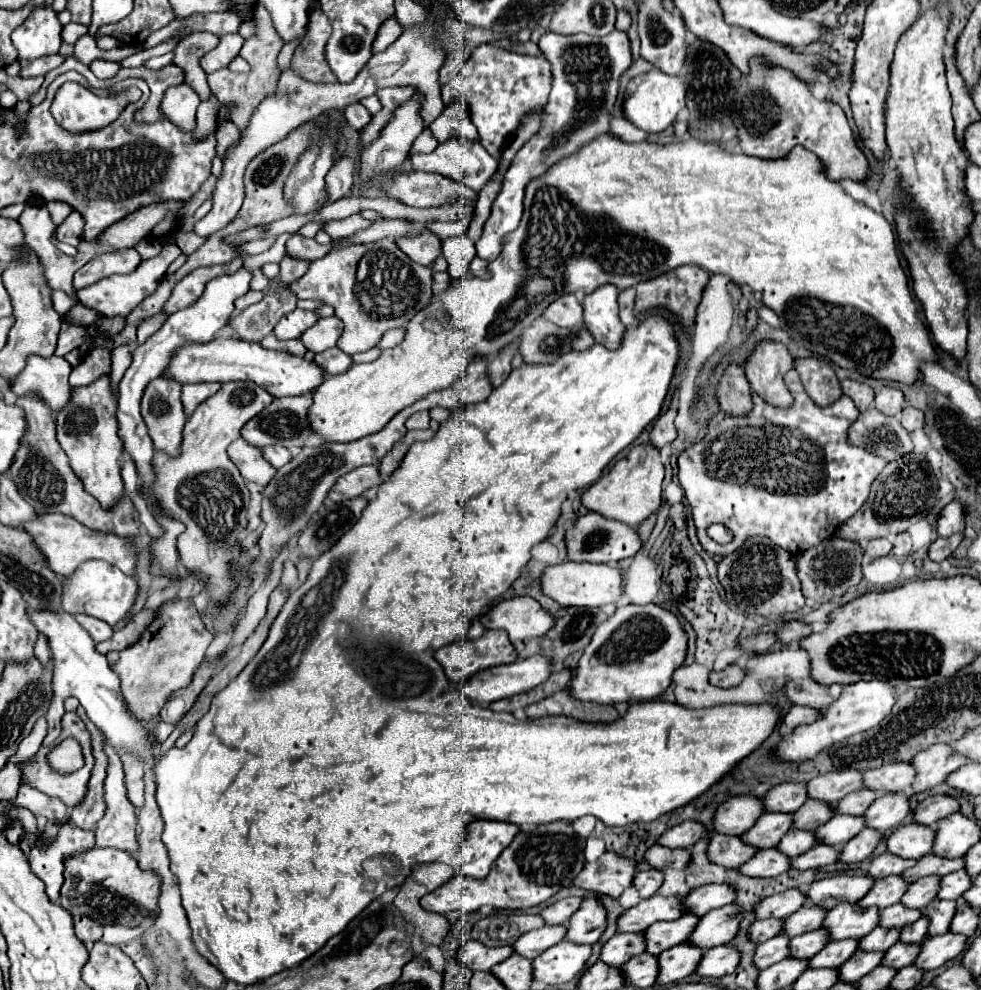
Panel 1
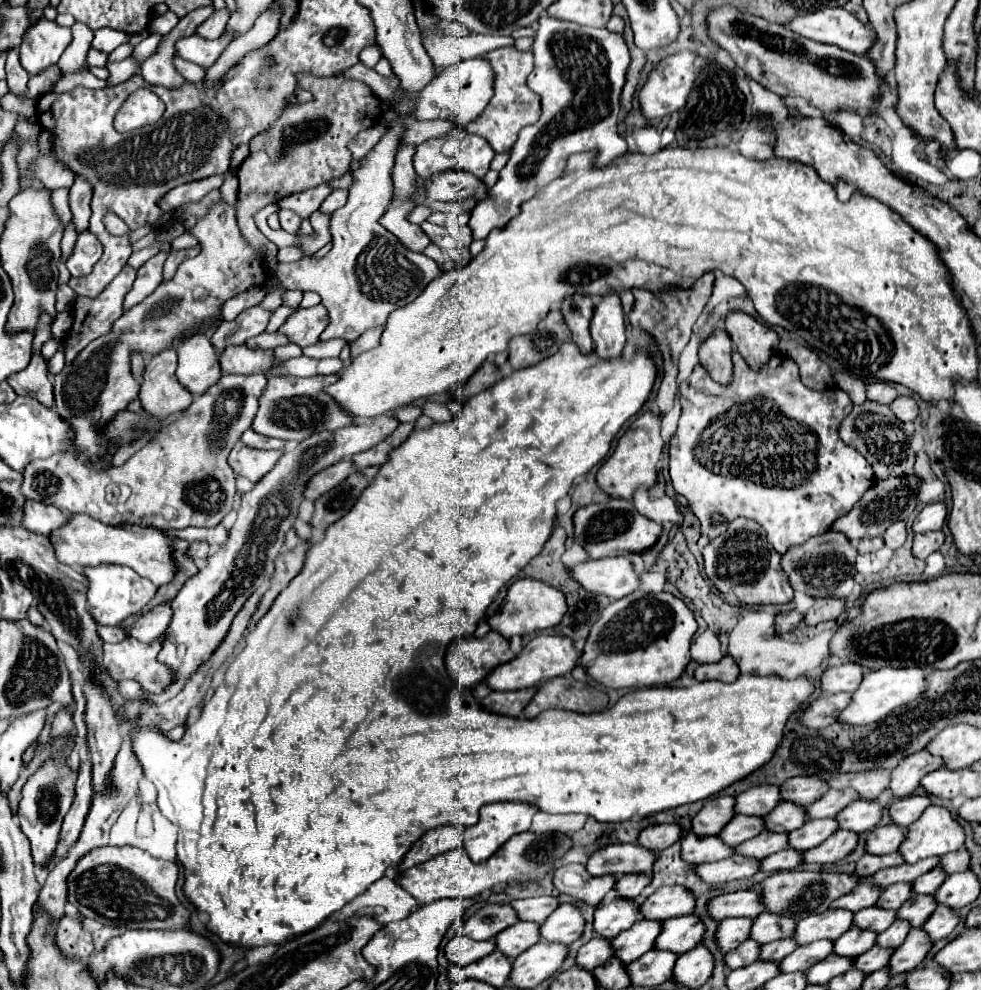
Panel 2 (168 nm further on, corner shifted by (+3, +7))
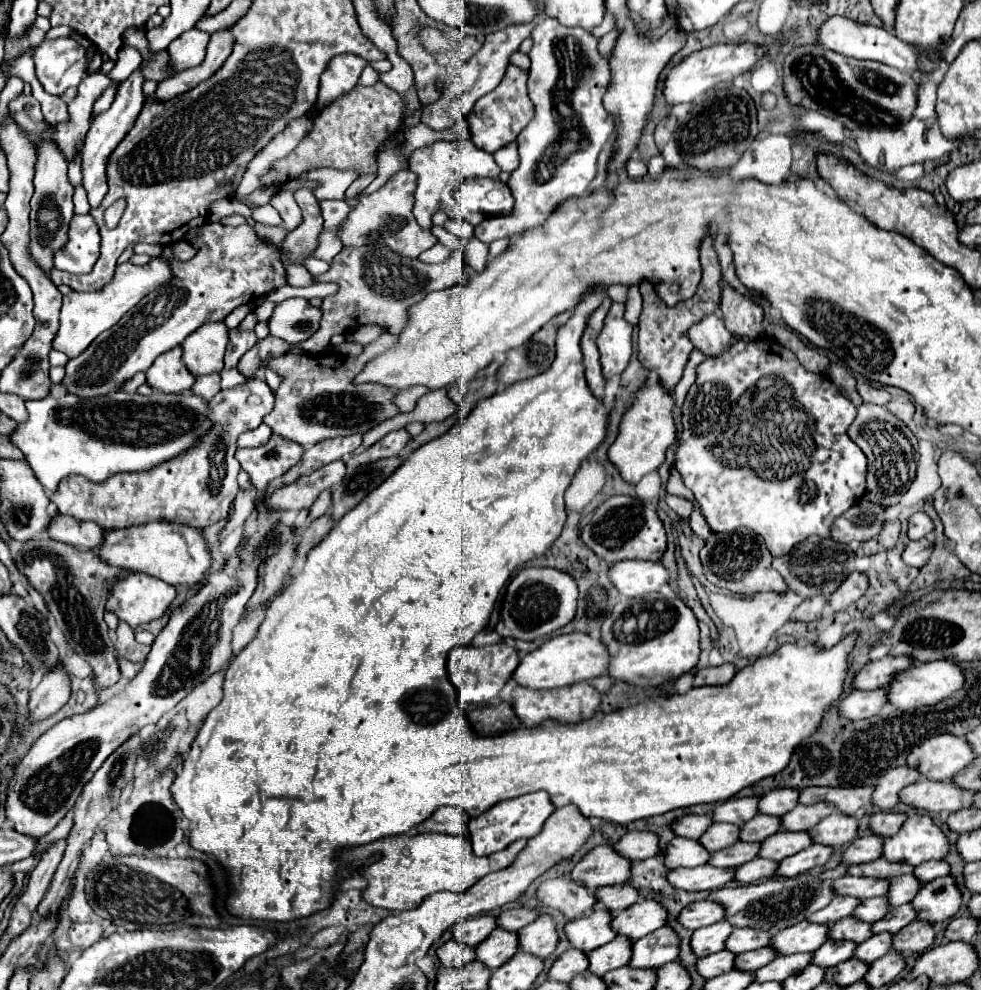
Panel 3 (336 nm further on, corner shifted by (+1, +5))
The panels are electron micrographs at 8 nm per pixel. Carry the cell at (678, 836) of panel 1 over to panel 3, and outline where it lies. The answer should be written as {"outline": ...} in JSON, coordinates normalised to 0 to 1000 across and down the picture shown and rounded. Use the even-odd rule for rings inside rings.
{"outline":[[[642,839],[634,843],[624,858],[638,866],[640,870],[648,872],[654,868],[661,868],[665,864],[671,864],[671,845],[663,839]]]}

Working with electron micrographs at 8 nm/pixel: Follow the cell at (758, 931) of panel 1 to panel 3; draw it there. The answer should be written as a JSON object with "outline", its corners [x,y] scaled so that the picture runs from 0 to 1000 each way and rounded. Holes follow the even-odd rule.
{"outline":[[[740,930],[709,938],[703,948],[705,963],[709,967],[718,967],[718,965],[726,965],[738,959],[738,951],[742,948],[742,942],[746,942],[746,934],[742,934]]]}

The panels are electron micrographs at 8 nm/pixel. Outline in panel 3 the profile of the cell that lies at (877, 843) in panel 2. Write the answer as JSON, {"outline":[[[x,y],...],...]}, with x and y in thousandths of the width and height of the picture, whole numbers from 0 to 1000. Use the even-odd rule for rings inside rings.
{"outline":[[[889,843],[871,847],[871,852],[858,862],[856,874],[873,874],[873,872],[885,872],[889,868],[895,868],[899,849],[901,849],[899,845],[889,845]]]}

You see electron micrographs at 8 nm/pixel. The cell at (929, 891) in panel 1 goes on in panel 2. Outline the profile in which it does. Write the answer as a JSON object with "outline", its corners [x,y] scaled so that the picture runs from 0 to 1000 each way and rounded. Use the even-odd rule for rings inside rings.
{"outline":[[[913,892],[901,898],[901,902],[895,908],[895,916],[899,918],[917,918],[928,906],[930,906],[930,892]]]}

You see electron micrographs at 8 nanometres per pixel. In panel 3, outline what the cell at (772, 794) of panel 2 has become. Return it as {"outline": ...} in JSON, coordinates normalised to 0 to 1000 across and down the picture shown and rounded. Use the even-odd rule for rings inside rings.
{"outline":[[[756,805],[756,807],[742,807],[734,811],[726,819],[726,829],[738,829],[738,831],[748,831],[748,833],[758,833],[758,829],[767,827],[771,823],[771,805]]]}

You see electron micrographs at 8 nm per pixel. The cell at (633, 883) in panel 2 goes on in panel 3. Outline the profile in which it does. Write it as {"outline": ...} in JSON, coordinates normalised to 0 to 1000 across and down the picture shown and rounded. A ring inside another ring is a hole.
{"outline":[[[620,894],[620,896],[608,898],[606,906],[608,910],[616,912],[622,922],[628,922],[646,914],[650,908],[650,902],[648,898],[640,898],[640,894]]]}

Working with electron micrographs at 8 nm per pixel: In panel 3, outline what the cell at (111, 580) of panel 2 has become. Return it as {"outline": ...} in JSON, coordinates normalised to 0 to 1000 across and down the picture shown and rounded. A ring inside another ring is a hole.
{"outline":[[[133,579],[130,583],[122,585],[120,591],[116,591],[114,601],[108,607],[108,615],[114,617],[114,619],[118,619],[120,625],[128,627],[135,635],[139,635],[143,631],[149,631],[153,627],[163,625],[171,617],[173,609],[179,605],[179,601],[181,601],[181,597],[175,591],[167,589],[165,585],[153,583],[149,579],[147,581],[145,579]]]}

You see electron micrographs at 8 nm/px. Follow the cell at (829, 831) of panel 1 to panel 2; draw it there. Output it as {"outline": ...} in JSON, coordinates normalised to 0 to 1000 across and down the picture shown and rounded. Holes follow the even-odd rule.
{"outline":[[[824,827],[815,837],[803,841],[805,856],[813,860],[830,858],[836,852],[840,852],[852,837],[854,837],[854,829],[850,827]]]}

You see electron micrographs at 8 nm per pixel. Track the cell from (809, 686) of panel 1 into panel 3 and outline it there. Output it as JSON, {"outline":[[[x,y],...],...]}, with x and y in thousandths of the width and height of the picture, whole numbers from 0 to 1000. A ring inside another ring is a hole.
{"outline":[[[917,662],[917,664],[901,664],[895,668],[887,668],[873,684],[871,684],[871,696],[895,696],[895,694],[903,694],[915,680],[924,678],[928,672],[932,670],[930,664]]]}

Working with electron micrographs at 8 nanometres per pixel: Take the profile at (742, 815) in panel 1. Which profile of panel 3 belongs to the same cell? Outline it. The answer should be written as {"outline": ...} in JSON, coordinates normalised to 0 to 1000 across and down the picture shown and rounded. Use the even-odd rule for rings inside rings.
{"outline":[[[697,823],[697,825],[689,827],[687,831],[683,831],[683,835],[685,835],[687,843],[712,847],[718,841],[718,837],[722,837],[724,831],[726,831],[724,823]]]}

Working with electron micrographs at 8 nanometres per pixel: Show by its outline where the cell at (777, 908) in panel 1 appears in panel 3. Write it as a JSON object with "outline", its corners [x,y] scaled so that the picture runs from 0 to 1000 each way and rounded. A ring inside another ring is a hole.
{"outline":[[[724,908],[705,912],[705,914],[697,916],[691,924],[691,932],[697,934],[699,938],[703,938],[703,940],[726,934],[726,932],[732,932],[736,928],[738,928],[738,918]]]}

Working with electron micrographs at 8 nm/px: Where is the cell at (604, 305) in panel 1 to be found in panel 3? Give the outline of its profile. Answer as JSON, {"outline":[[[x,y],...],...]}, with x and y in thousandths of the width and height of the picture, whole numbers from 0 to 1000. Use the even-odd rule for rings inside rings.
{"outline":[[[624,306],[618,328],[610,340],[610,355],[616,383],[632,379],[644,361],[644,334],[646,330],[636,322],[636,308]]]}

